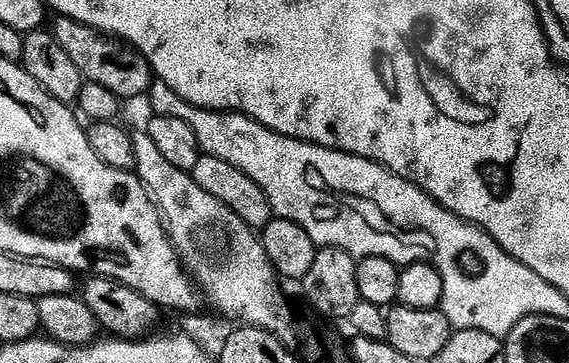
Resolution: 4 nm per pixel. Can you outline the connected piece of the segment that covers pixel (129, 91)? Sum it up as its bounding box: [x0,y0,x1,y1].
[50,16,154,99]

